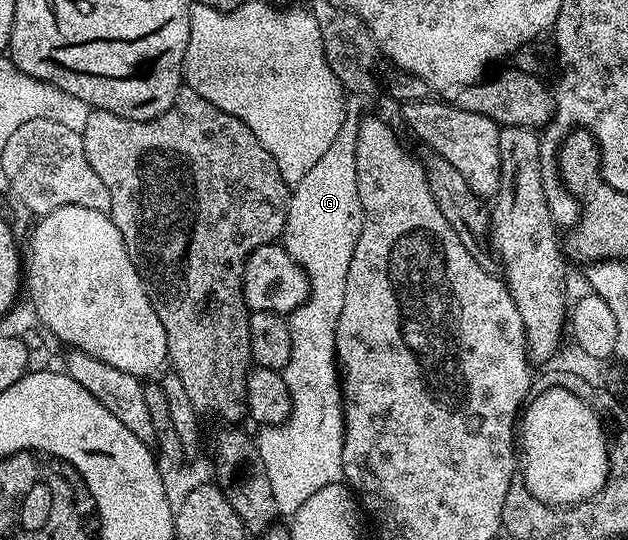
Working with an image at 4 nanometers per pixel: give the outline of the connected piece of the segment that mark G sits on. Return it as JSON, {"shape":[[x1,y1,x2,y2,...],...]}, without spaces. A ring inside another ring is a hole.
{"shape":[[356,93,345,97,344,120,334,142,318,163,298,182,288,198,288,213,282,243,290,258,308,279,308,297,287,317,290,330,290,362,283,368,284,381,290,390,292,413,285,424,270,424,259,429,254,439,266,477,270,480,271,493,277,502,281,517,296,515,298,506,322,490,322,486,338,484,344,480,342,470,342,446,344,445,344,398,342,395,342,372,336,358,336,327,342,314,342,298,346,294,346,270,350,270,350,258,354,246,358,246,358,234,362,234,364,207,358,198,358,174,356,173,356,142,359,124,366,114,367,99]]}

